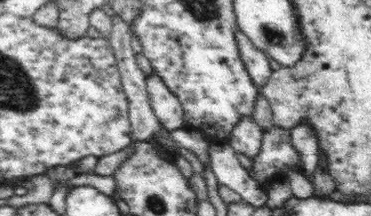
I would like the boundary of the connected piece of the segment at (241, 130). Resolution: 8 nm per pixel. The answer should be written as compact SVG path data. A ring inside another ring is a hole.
M242 117L239 123L231 131L230 139L227 141L235 151L245 153L250 159L258 155L259 148L262 145L262 135L264 129L257 121L251 117Z

